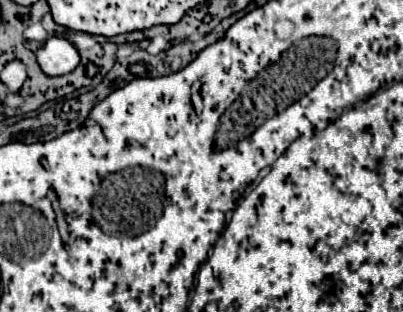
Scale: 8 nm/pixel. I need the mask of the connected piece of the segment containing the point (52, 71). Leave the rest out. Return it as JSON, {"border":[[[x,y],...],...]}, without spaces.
{"border":[[[51,36],[47,42],[37,50],[37,62],[47,76],[63,76],[77,68],[79,52],[67,38]]]}

